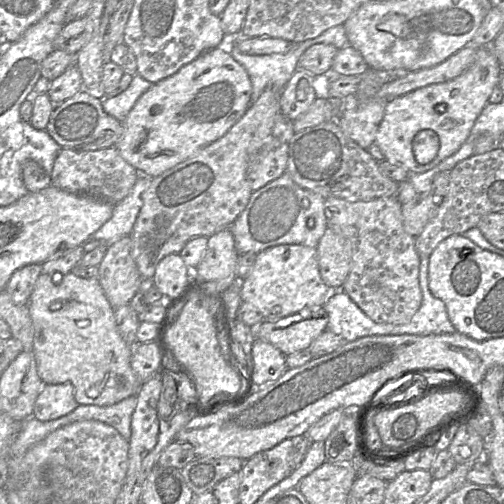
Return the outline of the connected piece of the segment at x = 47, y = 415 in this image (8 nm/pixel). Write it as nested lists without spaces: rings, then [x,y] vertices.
[[[72,383],[44,384],[33,415],[37,420],[47,422],[70,414],[78,405]]]

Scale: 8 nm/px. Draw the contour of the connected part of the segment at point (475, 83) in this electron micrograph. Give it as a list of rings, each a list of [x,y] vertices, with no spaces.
[[[491,44],[479,47],[474,63],[458,77],[390,99],[375,139],[384,161],[405,168],[410,175],[438,166],[466,141],[498,82],[499,63]]]

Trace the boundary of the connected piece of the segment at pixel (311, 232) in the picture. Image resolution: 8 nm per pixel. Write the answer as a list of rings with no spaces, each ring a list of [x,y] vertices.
[[[285,172],[280,178],[252,193],[247,206],[229,229],[239,255],[259,254],[278,245],[300,244],[317,248],[327,229],[325,199],[299,187]]]

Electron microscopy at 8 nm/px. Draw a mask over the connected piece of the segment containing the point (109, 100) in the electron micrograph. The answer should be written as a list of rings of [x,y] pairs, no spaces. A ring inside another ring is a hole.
[[[136,73],[124,92],[115,97],[105,97],[102,100],[104,111],[123,123],[137,100],[148,91],[151,86],[152,84],[149,81]]]

